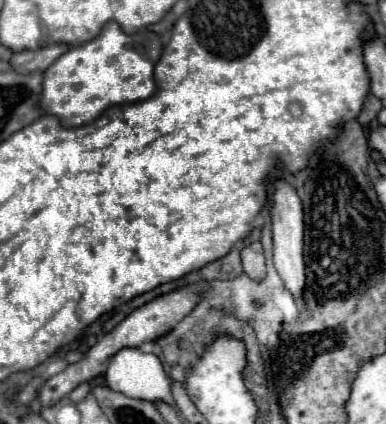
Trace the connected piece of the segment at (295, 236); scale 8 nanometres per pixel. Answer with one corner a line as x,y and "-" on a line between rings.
278,179
274,181
274,193
272,193
272,209
270,209
270,219
272,219
272,239
274,239
274,265
278,275
282,277
286,289
294,295
298,305
302,305
302,289
304,289
304,221
302,221
302,203
296,193
296,189
284,181

